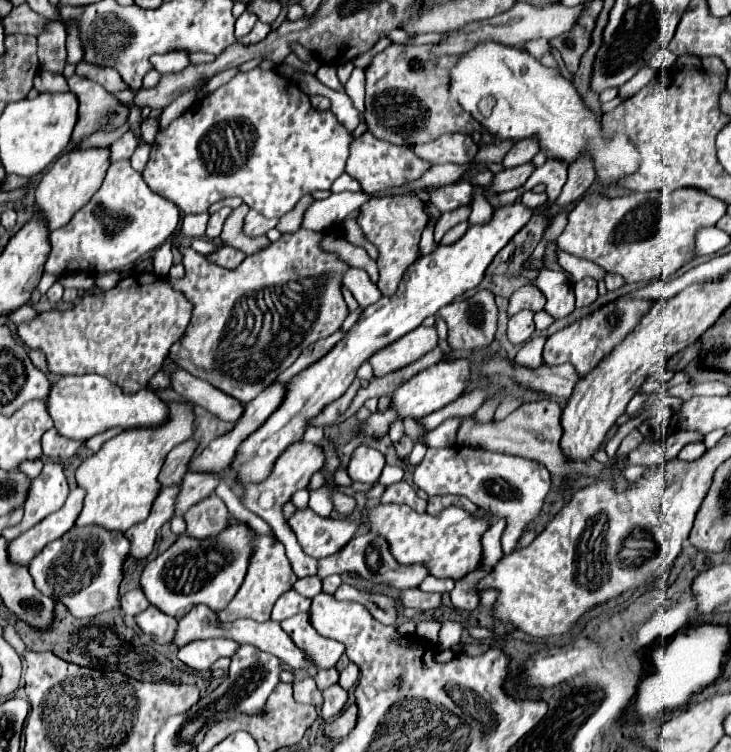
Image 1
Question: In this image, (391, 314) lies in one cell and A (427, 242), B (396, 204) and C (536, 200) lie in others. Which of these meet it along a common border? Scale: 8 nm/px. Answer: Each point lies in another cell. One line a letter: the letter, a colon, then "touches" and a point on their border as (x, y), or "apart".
A: touches (430, 252)
B: touches (402, 278)
C: touches (526, 205)

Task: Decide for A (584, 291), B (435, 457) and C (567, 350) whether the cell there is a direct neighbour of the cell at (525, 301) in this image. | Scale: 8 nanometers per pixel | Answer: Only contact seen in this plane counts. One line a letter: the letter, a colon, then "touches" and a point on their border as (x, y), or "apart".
A: apart
B: apart
C: apart

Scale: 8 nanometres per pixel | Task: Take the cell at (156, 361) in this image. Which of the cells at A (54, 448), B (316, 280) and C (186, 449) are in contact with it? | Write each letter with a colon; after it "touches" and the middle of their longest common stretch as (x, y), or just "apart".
A: apart
B: touches (191, 311)
C: apart

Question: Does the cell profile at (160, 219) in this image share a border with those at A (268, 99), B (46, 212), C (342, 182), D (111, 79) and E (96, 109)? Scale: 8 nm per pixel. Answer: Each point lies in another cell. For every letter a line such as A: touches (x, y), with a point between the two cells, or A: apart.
A: touches (158, 193)
B: touches (86, 202)
C: apart
D: apart
E: apart

